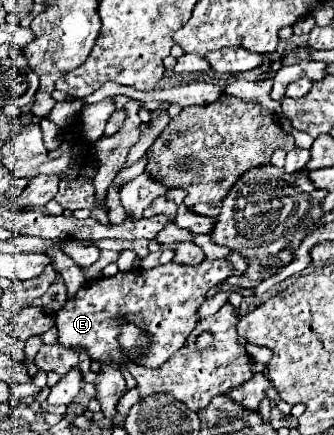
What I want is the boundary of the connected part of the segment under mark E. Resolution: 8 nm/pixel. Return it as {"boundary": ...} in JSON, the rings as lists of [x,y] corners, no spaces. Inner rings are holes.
{"boundary":[[[228,259],[202,261],[196,267],[188,265],[160,265],[154,269],[136,269],[118,273],[114,277],[100,277],[82,285],[72,299],[66,299],[64,307],[56,313],[58,343],[66,349],[86,349],[92,361],[100,363],[96,379],[96,399],[102,405],[102,413],[112,419],[116,415],[118,399],[128,391],[122,369],[126,363],[142,363],[144,367],[160,367],[180,347],[198,323],[198,309],[206,299],[206,293],[218,283],[232,277],[232,263]],[[120,319],[136,325],[140,331],[152,335],[150,347],[142,351],[130,351],[126,357],[120,351],[118,329]],[[112,321],[112,323],[104,323]]]}

